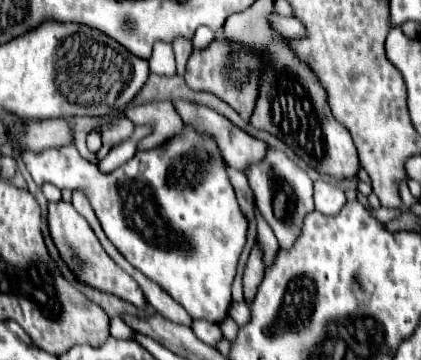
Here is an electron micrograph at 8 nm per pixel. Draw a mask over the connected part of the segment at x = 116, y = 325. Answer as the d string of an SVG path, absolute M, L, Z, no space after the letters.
M116 317L110 321L110 335L116 339L132 339L134 331L122 319Z

